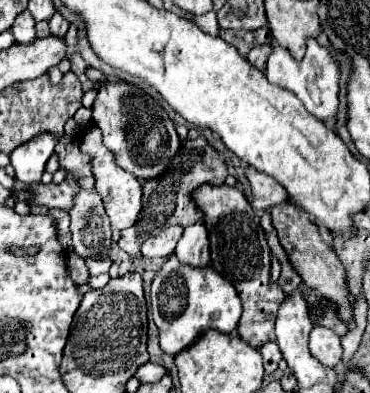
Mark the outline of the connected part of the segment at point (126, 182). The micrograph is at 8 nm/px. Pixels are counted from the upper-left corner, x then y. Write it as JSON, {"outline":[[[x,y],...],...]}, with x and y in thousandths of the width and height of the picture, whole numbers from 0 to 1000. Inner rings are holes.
{"outline":[[[246,323],[224,349],[219,349],[219,374],[224,384],[235,384],[251,399],[251,445],[257,445],[257,476],[262,486],[278,496],[278,517],[284,517],[284,537],[300,557],[300,578],[305,588],[327,588],[343,583],[354,573],[370,567],[376,537],[381,537],[381,466],[343,435],[332,435],[316,415],[311,399],[300,394],[300,384],[289,374],[278,374],[273,344],[262,323]]]}

